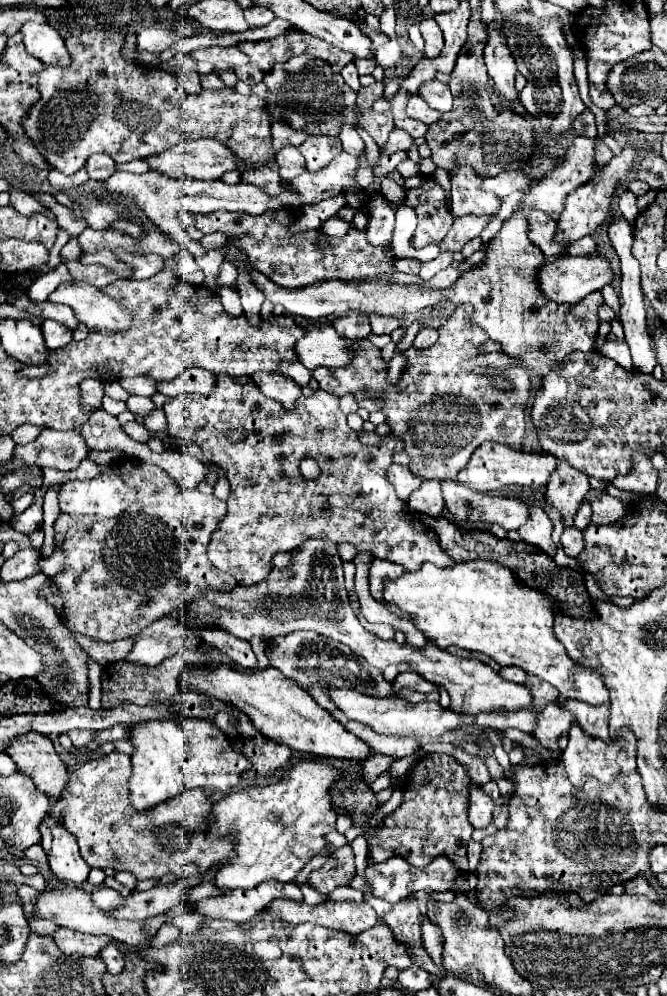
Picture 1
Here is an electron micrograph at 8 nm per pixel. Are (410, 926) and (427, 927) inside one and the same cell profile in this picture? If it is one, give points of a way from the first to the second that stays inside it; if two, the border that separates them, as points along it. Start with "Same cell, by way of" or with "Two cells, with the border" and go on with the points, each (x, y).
Two cells, with the border (422, 915), (421, 927), (424, 948), (427, 950), (429, 957), (432, 957), (432, 960), (436, 964), (442, 965)

